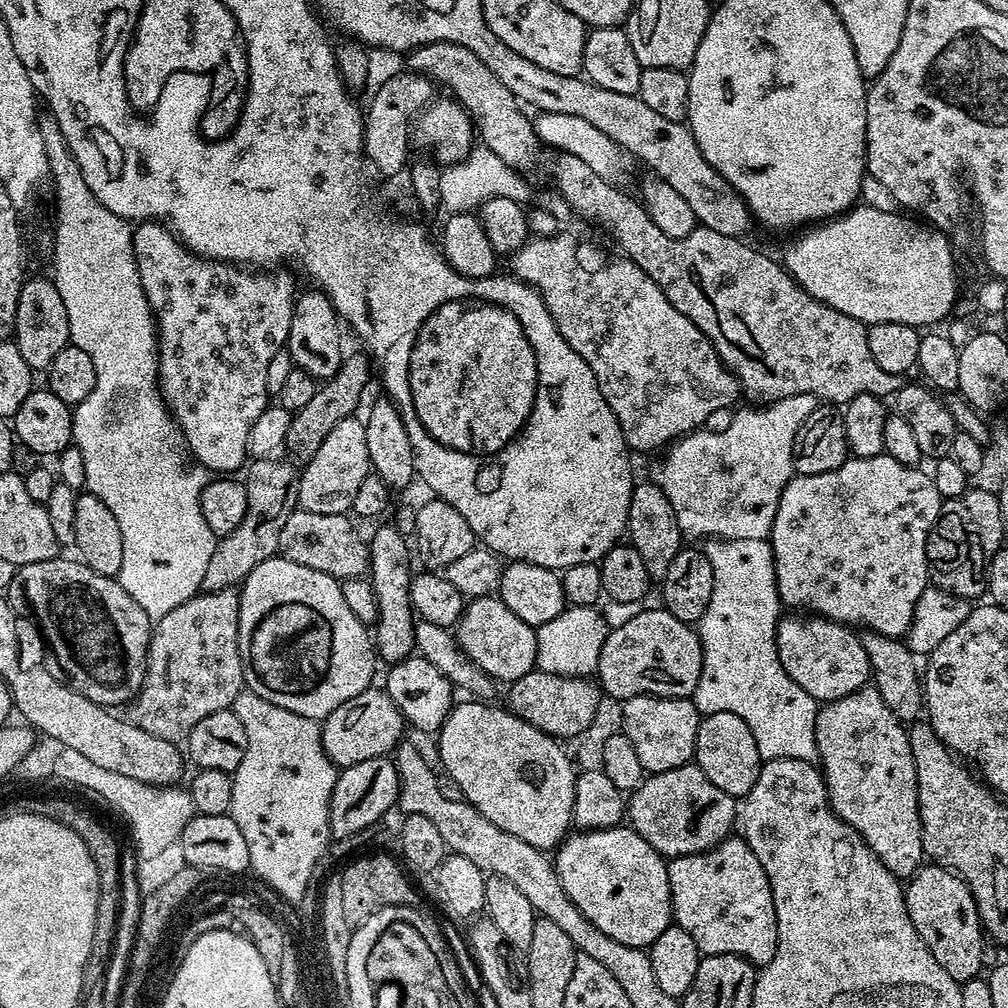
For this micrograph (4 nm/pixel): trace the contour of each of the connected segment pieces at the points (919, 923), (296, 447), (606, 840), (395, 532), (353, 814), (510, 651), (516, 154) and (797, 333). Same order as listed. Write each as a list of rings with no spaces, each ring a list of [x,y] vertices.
[[[928,862],[903,885],[903,890],[910,922],[914,922],[914,930],[918,930],[930,954],[934,954],[934,962],[938,962],[938,966],[942,966],[942,970],[946,970],[946,974],[950,974],[950,978],[958,982],[977,979],[984,968],[982,952],[986,945],[986,933],[980,923],[980,915],[968,889],[968,883],[948,868]]]
[[[345,355],[336,375],[331,380],[323,381],[317,387],[314,399],[307,406],[302,406],[302,410],[294,413],[284,443],[287,455],[293,461],[307,462],[314,458],[314,454],[318,454],[318,446],[322,446],[323,440],[326,439],[326,434],[330,434],[330,430],[334,430],[338,422],[357,411],[355,408],[359,406],[360,399],[368,388],[368,379],[374,376],[373,361],[367,355],[364,356]]]
[[[631,826],[580,830],[575,834],[554,852],[556,873],[570,902],[602,934],[610,934],[626,946],[647,949],[674,920],[665,858]]]
[[[395,523],[380,525],[369,537],[368,581],[376,600],[376,623],[373,629],[374,646],[379,659],[386,664],[402,661],[411,655],[416,643],[416,616],[409,598],[412,564],[407,537],[396,528]]]
[[[388,756],[366,758],[366,762],[358,762],[358,766],[339,769],[334,790],[330,794],[330,826],[335,839],[349,837],[350,834],[361,832],[368,826],[377,825],[379,819],[391,808],[397,807],[400,798],[400,779],[395,759]]]
[[[499,595],[469,599],[454,629],[456,644],[497,682],[511,682],[536,668],[536,629],[518,618],[500,600]]]
[[[430,42],[407,53],[406,60],[411,71],[427,76],[437,85],[445,84],[450,91],[456,92],[452,94],[475,122],[479,139],[480,136],[484,139],[481,140],[483,147],[490,149],[506,166],[521,174],[528,174],[542,151],[535,125],[530,116],[528,120],[529,113],[517,102],[514,94],[502,86],[494,70],[490,70],[490,66],[486,66],[486,62],[478,58],[474,50],[466,50],[466,46],[458,46],[454,42]]]
[[[565,152],[553,155],[553,157],[552,180],[556,183],[555,191],[559,196],[572,208],[577,217],[579,215],[585,216],[586,219],[593,220],[596,224],[601,224],[616,239],[617,246],[624,251],[621,253],[627,259],[633,260],[647,276],[654,278],[654,282],[658,282],[662,294],[666,294],[666,298],[670,298],[674,310],[686,314],[686,318],[690,318],[690,322],[694,322],[694,326],[698,326],[698,330],[702,330],[702,334],[706,334],[706,338],[714,346],[718,358],[724,363],[725,368],[736,377],[736,381],[740,383],[743,395],[745,397],[748,395],[752,399],[749,401],[771,402],[782,398],[790,398],[794,394],[810,394],[815,396],[817,401],[827,402],[832,406],[843,406],[849,404],[854,398],[858,398],[858,394],[870,394],[881,398],[895,397],[897,390],[902,386],[901,377],[886,374],[886,370],[882,370],[882,366],[878,366],[878,362],[874,362],[874,358],[870,358],[870,342],[868,341],[868,329],[865,324],[850,318],[846,314],[842,314],[838,310],[834,310],[830,306],[826,306],[826,302],[811,296],[794,277],[784,271],[779,259],[771,260],[766,253],[759,252],[758,249],[751,248],[748,244],[743,244],[745,241],[739,236],[718,234],[718,230],[710,230],[703,226],[698,226],[690,234],[686,234],[686,238],[670,238],[670,234],[666,234],[661,228],[654,226],[650,214],[644,209],[643,203],[635,195],[632,197],[628,190],[615,188],[610,182],[598,178],[598,174],[594,174],[594,170],[590,170],[590,166],[586,166],[586,162],[582,162],[582,158],[574,158],[574,154],[566,154]]]

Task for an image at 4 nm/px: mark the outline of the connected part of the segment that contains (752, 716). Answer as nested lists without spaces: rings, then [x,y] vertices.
[[[708,538],[703,541],[702,551],[706,558],[710,558],[710,566],[714,570],[714,591],[710,593],[710,606],[706,606],[706,614],[702,614],[698,621],[700,641],[704,647],[704,665],[698,686],[690,697],[692,703],[704,716],[719,712],[738,714],[738,718],[750,726],[750,734],[754,734],[754,746],[758,746],[761,761],[778,758],[819,761],[816,745],[818,702],[810,698],[810,694],[806,694],[798,682],[788,677],[776,649],[776,627],[780,625],[782,605],[776,585],[771,543],[762,538]]]

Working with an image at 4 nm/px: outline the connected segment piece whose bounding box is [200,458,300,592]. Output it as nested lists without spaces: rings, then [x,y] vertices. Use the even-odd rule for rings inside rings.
[[[269,458],[253,459],[247,469],[246,479],[246,514],[238,526],[230,534],[219,537],[214,554],[210,554],[210,562],[206,566],[206,574],[200,583],[205,592],[236,588],[243,585],[244,579],[258,566],[258,562],[266,562],[271,556],[280,552],[280,535],[282,526],[286,526],[286,518],[298,507],[298,468],[291,459]]]

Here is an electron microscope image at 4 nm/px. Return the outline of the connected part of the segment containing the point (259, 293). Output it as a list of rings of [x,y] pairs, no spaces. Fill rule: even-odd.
[[[154,220],[135,225],[132,253],[138,266],[140,285],[156,320],[160,395],[184,435],[191,459],[208,469],[209,473],[236,474],[249,459],[250,432],[264,409],[269,407],[266,370],[270,366],[270,358],[287,345],[292,305],[298,288],[292,285],[292,276],[288,272],[249,270],[200,256],[190,251],[167,224]]]

